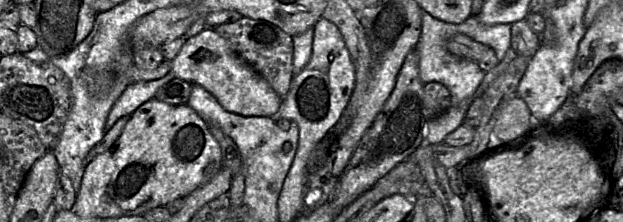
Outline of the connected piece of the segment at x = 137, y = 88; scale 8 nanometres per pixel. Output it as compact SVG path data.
M164 79L139 81L129 85L113 104L106 121L105 131L109 131L119 118L131 116L140 105L154 98L162 85L164 85Z

